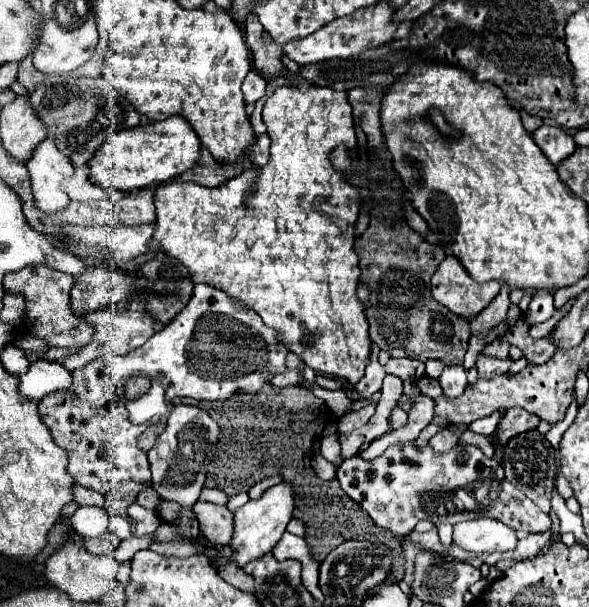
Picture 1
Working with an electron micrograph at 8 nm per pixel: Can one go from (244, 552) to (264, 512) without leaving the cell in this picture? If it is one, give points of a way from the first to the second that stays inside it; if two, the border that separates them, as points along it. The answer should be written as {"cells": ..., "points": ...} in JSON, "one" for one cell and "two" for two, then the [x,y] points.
{"cells":"one","points":[[258,533]]}

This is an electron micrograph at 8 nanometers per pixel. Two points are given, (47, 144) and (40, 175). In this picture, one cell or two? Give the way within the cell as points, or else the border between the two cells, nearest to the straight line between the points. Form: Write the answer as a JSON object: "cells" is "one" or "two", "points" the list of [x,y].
{"cells":"one","points":[[42,160]]}

